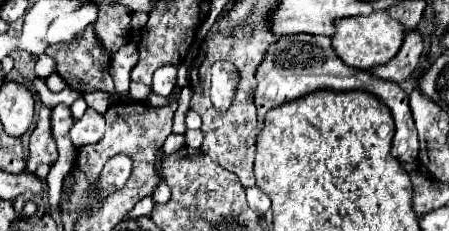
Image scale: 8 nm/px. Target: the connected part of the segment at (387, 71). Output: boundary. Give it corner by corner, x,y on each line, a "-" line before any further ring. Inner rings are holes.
409,31
401,51
387,65
371,69
371,73
377,75
377,77
383,77
383,79
401,83
403,79
407,79
415,71
421,53
423,53
423,37
421,37
421,33
419,31

